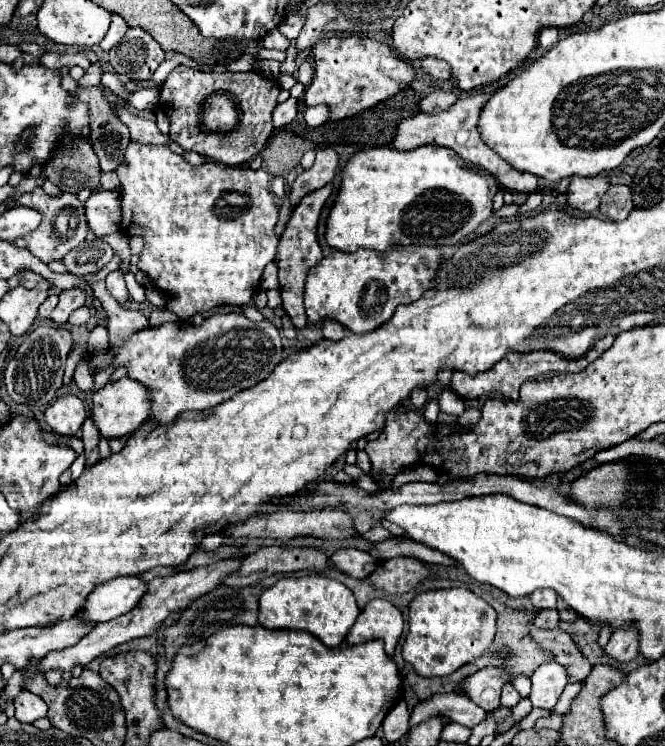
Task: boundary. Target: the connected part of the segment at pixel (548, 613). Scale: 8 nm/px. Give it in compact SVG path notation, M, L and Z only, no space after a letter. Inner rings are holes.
M538 610L536 618L534 618L534 626L542 628L542 630L550 630L558 626L558 610Z

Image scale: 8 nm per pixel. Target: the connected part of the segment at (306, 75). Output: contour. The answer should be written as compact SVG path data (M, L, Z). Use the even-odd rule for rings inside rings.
M304 60L300 64L300 68L298 68L298 82L308 86L312 82L312 76L314 76L314 68L312 68L312 64L308 60Z

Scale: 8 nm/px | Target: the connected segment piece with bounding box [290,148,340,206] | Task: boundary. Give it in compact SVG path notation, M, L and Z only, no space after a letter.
M318 148L314 166L310 170L304 170L302 174L298 174L296 182L292 182L292 188L290 188L292 206L296 206L308 192L330 184L334 180L334 176L336 176L338 160L340 160L340 156L338 156L336 150Z

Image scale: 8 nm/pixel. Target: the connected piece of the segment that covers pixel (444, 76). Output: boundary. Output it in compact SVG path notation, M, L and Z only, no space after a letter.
M432 56L422 58L422 70L434 80L448 80L450 78L450 66L444 60L438 60Z

